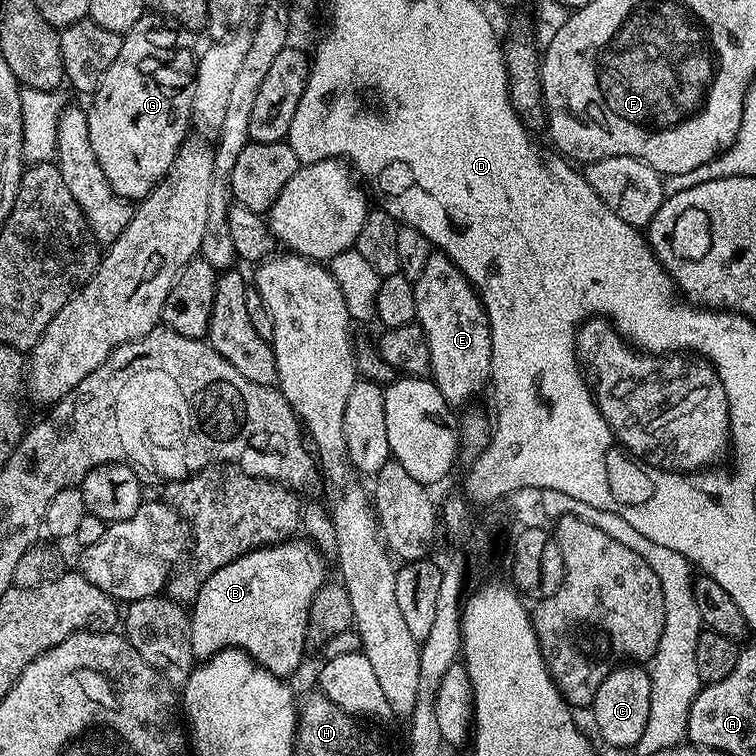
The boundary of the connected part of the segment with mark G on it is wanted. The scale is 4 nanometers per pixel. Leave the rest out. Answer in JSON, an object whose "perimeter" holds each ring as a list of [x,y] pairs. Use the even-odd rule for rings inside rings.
{"perimeter":[[[148,12],[142,18],[138,18],[138,22],[134,22],[134,26],[130,26],[130,30],[123,33],[123,38],[122,50],[118,50],[118,58],[114,58],[114,66],[110,66],[110,70],[106,70],[102,82],[95,92],[91,93],[92,105],[87,105],[86,111],[88,113],[88,125],[90,126],[90,147],[94,150],[94,158],[98,158],[98,166],[102,166],[102,174],[106,174],[106,182],[110,182],[110,186],[114,186],[114,190],[122,198],[139,202],[145,200],[158,187],[160,181],[172,168],[176,156],[180,153],[180,147],[184,145],[185,140],[189,139],[188,120],[190,124],[193,119],[192,103],[194,102],[194,90],[196,89],[198,47],[196,48],[197,37],[193,32],[178,26],[178,22],[174,22],[170,18],[159,16],[156,12]]]}

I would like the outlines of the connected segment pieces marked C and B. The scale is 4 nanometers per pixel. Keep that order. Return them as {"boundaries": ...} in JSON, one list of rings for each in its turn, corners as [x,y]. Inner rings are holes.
{"boundaries":[[[[624,662],[613,668],[602,686],[598,686],[590,711],[601,738],[610,747],[635,749],[638,738],[642,738],[642,730],[646,730],[646,718],[650,718],[651,689],[652,677],[649,669],[636,662]]],[[[293,538],[285,540],[283,544],[256,548],[211,572],[206,579],[199,581],[190,604],[190,643],[195,659],[209,660],[211,656],[227,648],[241,648],[270,674],[291,678],[304,660],[310,602],[314,602],[314,594],[318,594],[320,587],[326,583],[324,563],[324,553],[311,540]]]]}

